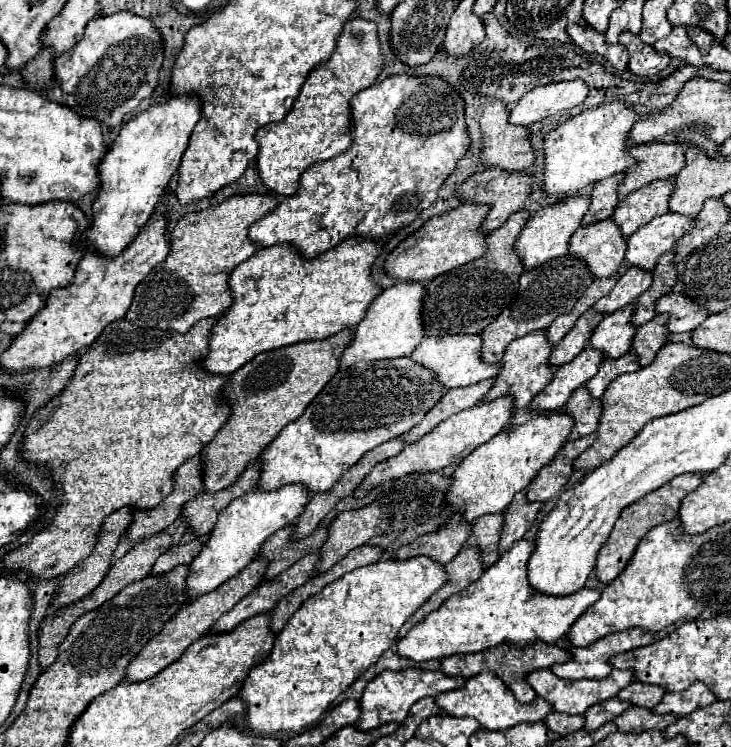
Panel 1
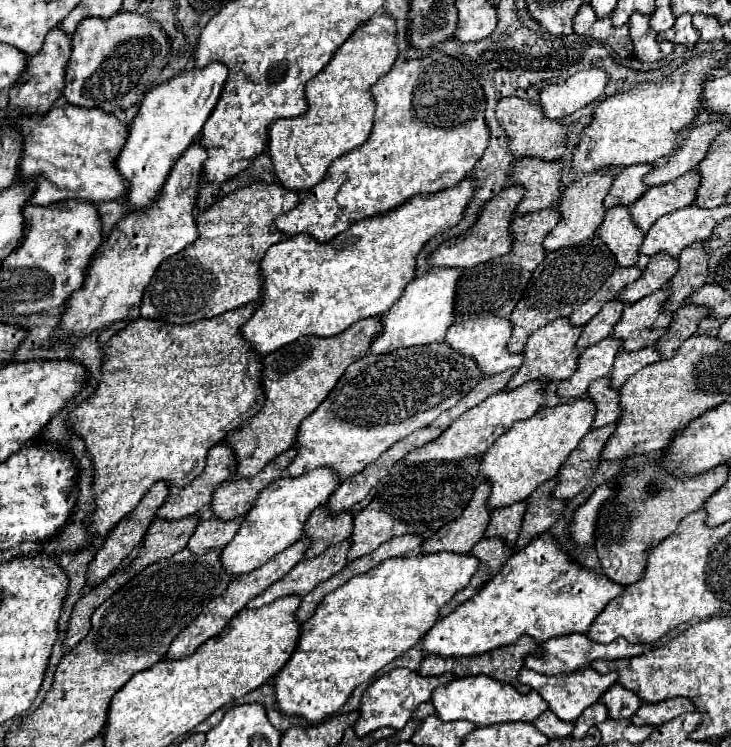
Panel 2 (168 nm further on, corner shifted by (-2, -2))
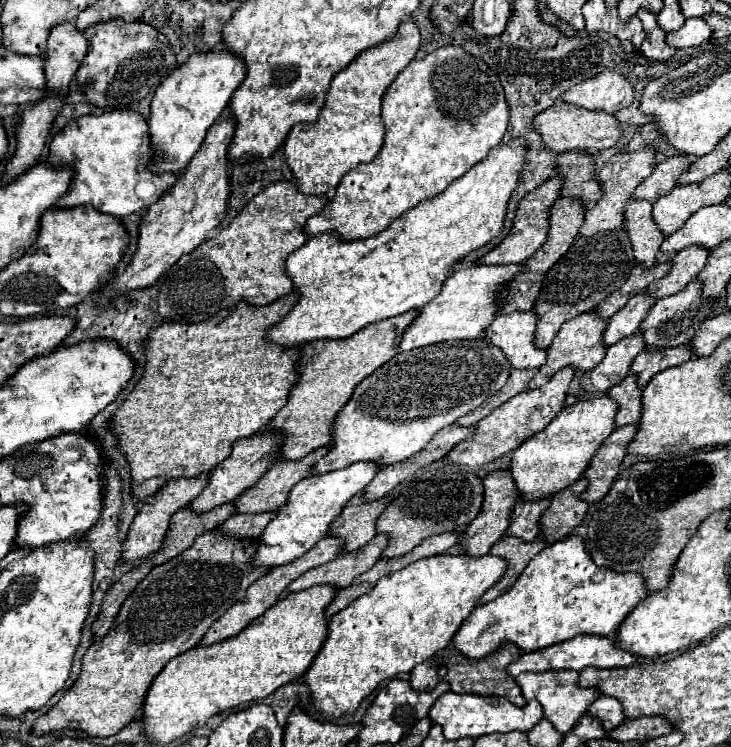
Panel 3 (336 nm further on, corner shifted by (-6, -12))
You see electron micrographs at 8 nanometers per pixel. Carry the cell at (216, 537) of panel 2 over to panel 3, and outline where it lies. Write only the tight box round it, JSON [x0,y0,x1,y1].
[217,514,273,540]

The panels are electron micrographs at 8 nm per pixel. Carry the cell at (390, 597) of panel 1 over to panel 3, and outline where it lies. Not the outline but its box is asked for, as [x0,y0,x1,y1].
[303,554,507,718]

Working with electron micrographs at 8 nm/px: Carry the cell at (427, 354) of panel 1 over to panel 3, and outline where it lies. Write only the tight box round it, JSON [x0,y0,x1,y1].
[481,312,547,368]

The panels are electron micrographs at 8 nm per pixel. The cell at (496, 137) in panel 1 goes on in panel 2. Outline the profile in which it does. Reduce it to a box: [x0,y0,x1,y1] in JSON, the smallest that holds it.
[497,98,567,160]

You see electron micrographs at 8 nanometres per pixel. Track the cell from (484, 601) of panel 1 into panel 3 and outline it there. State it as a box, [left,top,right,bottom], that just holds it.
[451,536,647,660]

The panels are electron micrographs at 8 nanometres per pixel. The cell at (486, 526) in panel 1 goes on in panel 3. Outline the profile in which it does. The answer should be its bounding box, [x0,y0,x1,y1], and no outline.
[505,498,549,542]

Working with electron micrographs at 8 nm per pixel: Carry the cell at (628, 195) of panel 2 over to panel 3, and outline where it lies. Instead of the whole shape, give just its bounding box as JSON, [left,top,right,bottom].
[635,156,689,202]

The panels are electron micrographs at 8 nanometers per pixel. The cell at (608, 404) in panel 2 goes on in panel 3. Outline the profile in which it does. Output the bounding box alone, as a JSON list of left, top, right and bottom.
[607,374,641,426]

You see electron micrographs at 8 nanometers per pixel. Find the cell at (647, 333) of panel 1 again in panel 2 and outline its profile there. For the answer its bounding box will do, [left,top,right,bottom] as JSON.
[657,304,709,358]

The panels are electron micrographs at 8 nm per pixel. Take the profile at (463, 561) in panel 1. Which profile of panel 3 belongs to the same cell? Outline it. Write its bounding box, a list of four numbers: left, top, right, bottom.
[477,536,545,606]

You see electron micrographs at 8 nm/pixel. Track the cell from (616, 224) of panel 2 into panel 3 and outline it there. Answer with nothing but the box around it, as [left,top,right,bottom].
[625,200,665,264]

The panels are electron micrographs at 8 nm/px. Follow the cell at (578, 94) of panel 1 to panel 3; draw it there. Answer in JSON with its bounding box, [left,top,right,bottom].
[561,70,633,114]

